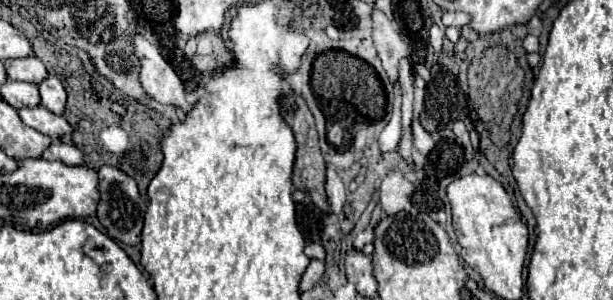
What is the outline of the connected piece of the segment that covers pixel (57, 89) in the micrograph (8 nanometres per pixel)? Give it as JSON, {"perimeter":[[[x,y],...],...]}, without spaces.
{"perimeter":[[[47,76],[41,84],[37,84],[39,94],[41,94],[41,106],[51,110],[53,114],[63,114],[65,108],[65,88],[57,76]]]}

